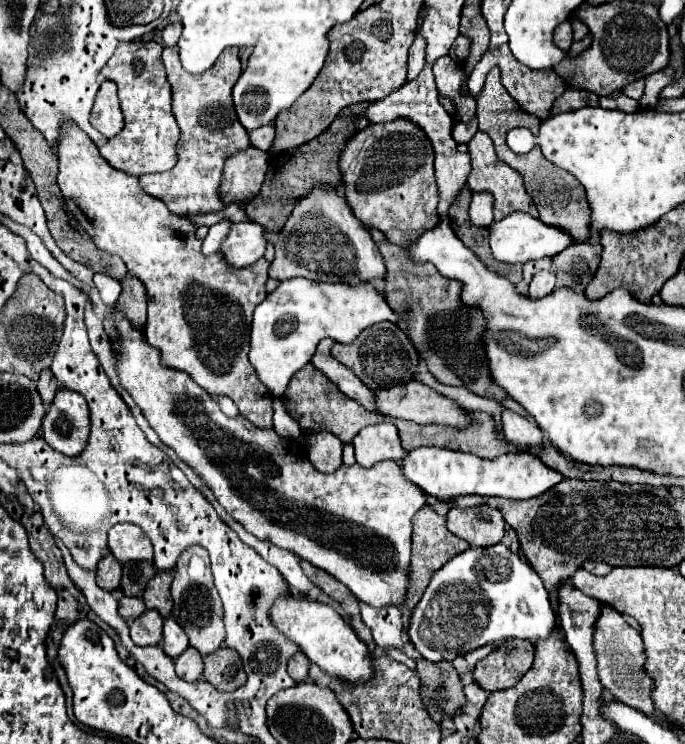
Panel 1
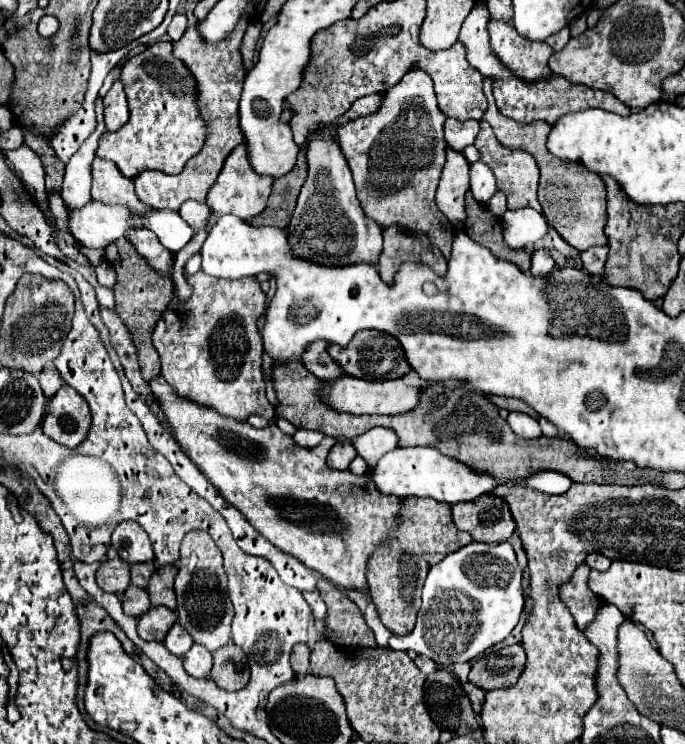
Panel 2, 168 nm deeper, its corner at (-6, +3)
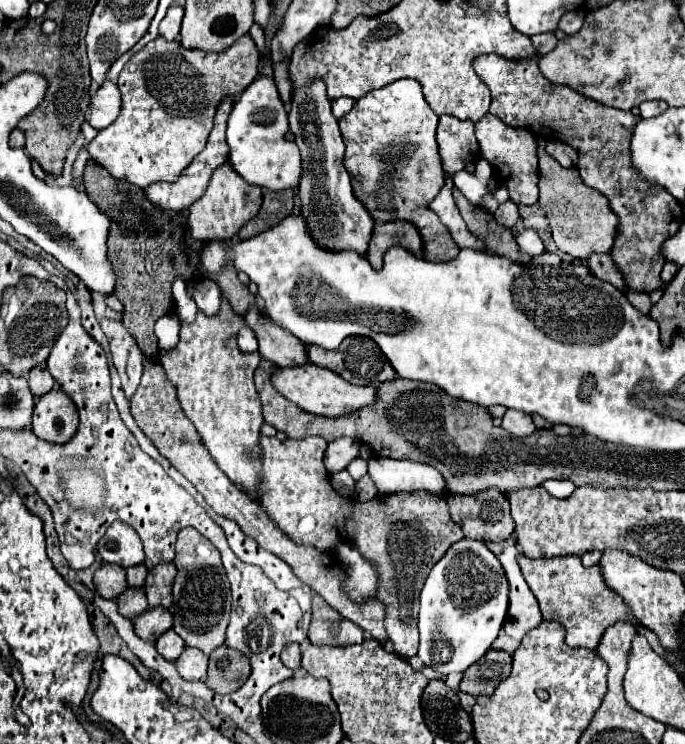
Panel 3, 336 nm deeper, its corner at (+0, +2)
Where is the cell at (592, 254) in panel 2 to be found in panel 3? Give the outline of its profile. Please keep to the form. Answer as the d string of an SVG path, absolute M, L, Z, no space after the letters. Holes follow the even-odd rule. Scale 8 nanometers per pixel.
M590 254L586 258L586 264L588 268L592 270L592 274L596 274L600 280L604 282L610 282L612 286L616 286L618 290L626 290L626 284L622 280L622 274L618 272L618 268L614 266L610 254Z

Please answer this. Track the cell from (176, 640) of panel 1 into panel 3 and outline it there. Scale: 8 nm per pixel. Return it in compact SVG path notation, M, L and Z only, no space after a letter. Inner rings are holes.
M168 630L168 632L164 632L158 640L156 640L156 648L158 648L158 652L166 658L166 660L176 660L180 654L182 654L182 650L184 650L184 640L174 632L174 630Z

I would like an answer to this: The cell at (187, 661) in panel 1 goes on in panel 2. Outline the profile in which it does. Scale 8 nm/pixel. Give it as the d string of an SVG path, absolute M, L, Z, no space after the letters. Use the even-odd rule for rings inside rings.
M192 645L188 653L182 657L184 669L192 677L208 677L212 669L212 653L202 645Z

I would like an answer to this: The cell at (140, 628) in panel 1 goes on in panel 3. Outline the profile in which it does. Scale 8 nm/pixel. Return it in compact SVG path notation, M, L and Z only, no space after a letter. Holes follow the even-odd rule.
M150 608L134 618L134 632L146 642L156 642L158 636L170 628L172 614L166 608Z

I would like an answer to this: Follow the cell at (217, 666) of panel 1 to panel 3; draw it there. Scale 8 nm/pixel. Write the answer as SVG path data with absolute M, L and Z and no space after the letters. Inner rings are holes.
M220 646L210 654L206 684L216 694L232 694L250 676L248 658L228 646Z

